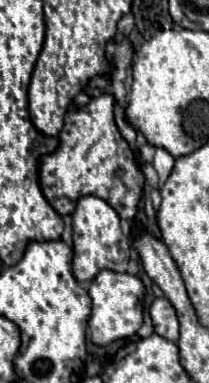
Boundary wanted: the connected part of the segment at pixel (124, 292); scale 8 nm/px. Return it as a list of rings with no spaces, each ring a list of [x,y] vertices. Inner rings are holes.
[[[105,269],[91,281],[89,295],[93,301],[89,329],[91,329],[91,341],[95,345],[105,347],[117,339],[125,339],[137,333],[137,329],[143,323],[143,299],[145,299],[145,287],[139,277]]]

